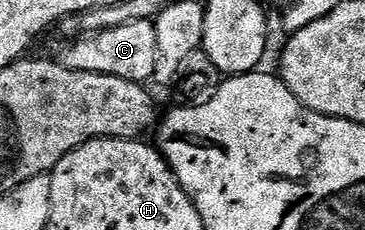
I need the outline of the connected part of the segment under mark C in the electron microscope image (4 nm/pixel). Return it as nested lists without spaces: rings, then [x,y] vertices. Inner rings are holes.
[[[154,22],[120,24],[120,28],[108,28],[99,34],[79,37],[60,55],[63,66],[80,72],[100,72],[104,76],[120,76],[143,84],[149,83],[156,72],[158,44]]]

